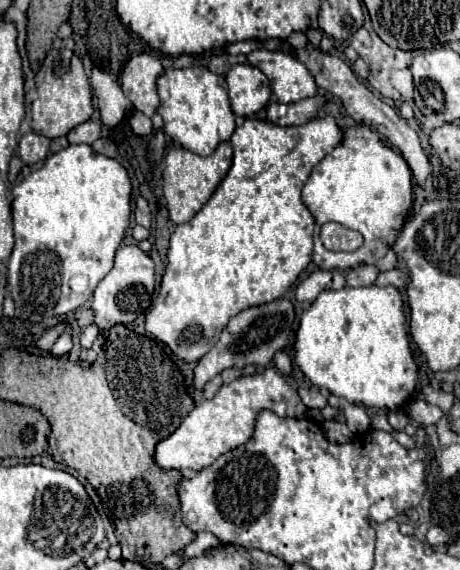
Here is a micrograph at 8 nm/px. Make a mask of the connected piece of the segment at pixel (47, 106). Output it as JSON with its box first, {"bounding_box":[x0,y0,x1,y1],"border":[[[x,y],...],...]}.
{"bounding_box":[31,50,93,138],"border":[[[71,50],[57,52],[49,62],[43,64],[37,76],[37,100],[31,106],[33,114],[33,130],[47,138],[67,136],[71,128],[85,122],[93,114],[91,102],[91,86],[87,82],[81,60]]]}

